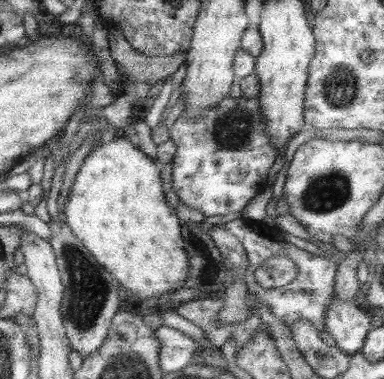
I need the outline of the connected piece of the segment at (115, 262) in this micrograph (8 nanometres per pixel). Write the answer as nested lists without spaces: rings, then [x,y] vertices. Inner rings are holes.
[[[119,133],[117,140],[107,137],[102,143],[95,145],[91,149],[91,153],[87,153],[87,157],[83,159],[83,165],[79,167],[64,207],[65,222],[67,222],[67,227],[74,237],[91,253],[98,266],[102,266],[117,281],[121,290],[132,294],[133,299],[136,298],[137,300],[152,297],[155,301],[162,301],[167,293],[179,289],[189,276],[189,257],[181,236],[181,221],[177,217],[176,211],[171,209],[165,200],[165,186],[161,181],[161,176],[159,176],[161,168],[161,163],[158,163],[156,159],[151,159],[141,149],[134,147],[128,138],[122,137]]]

